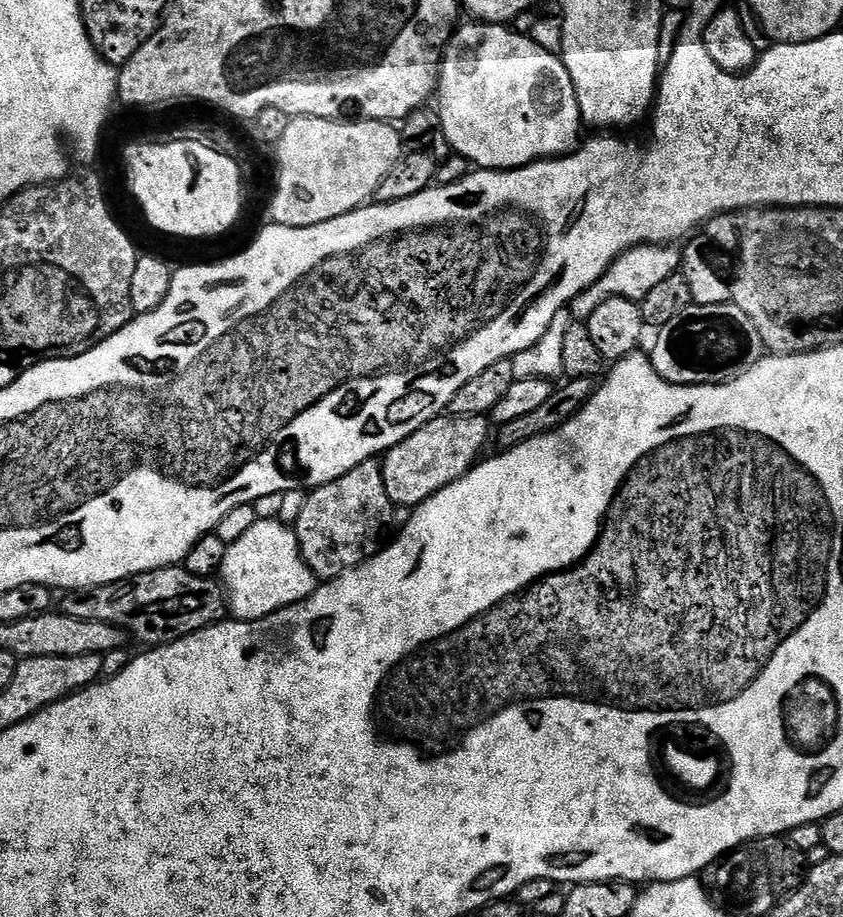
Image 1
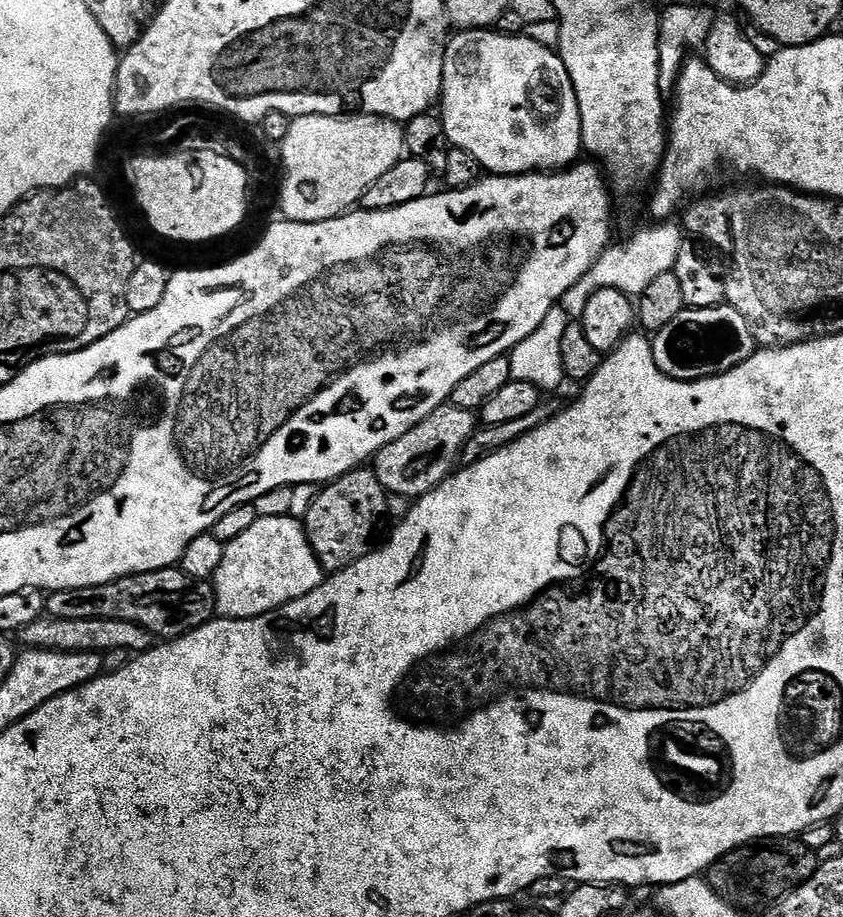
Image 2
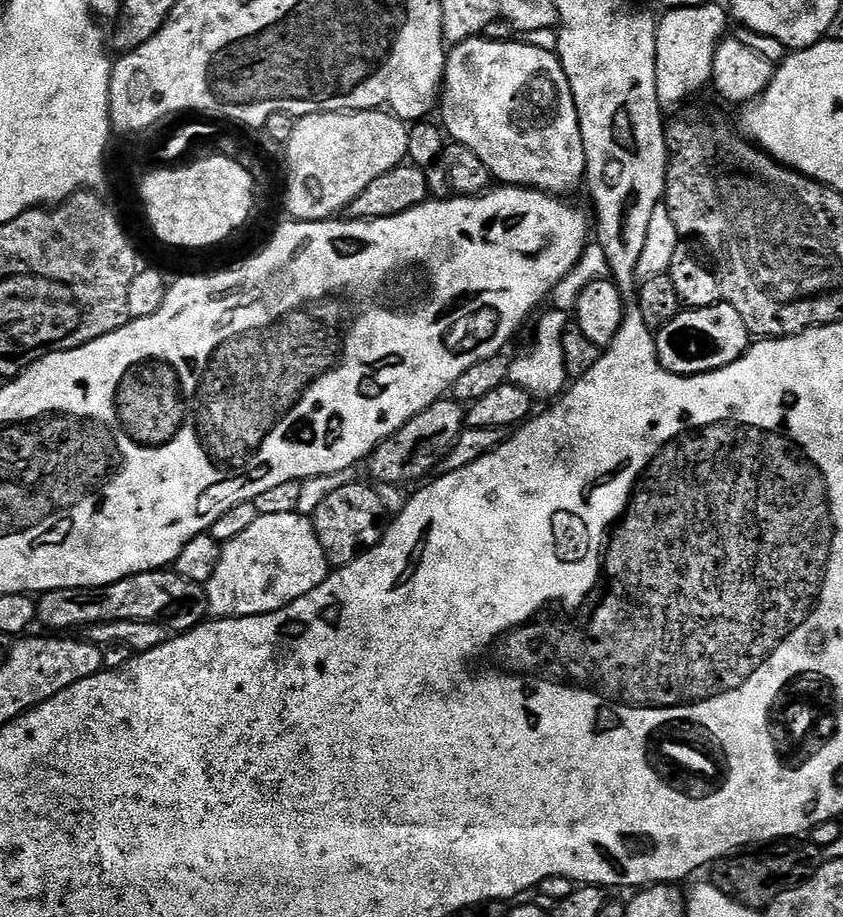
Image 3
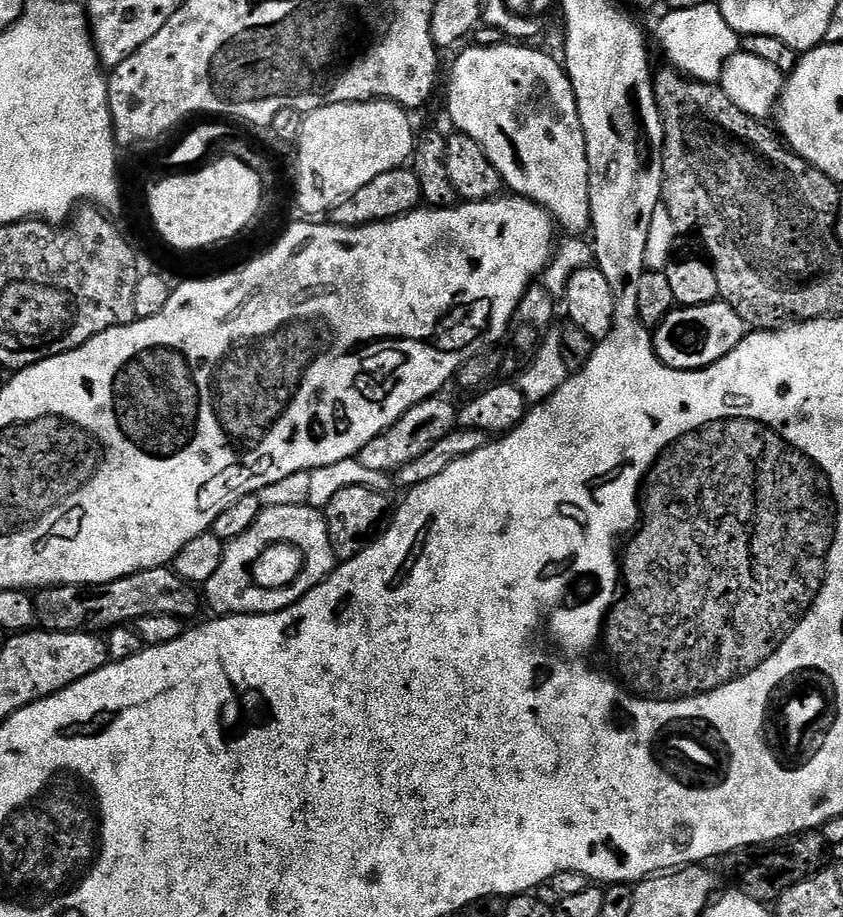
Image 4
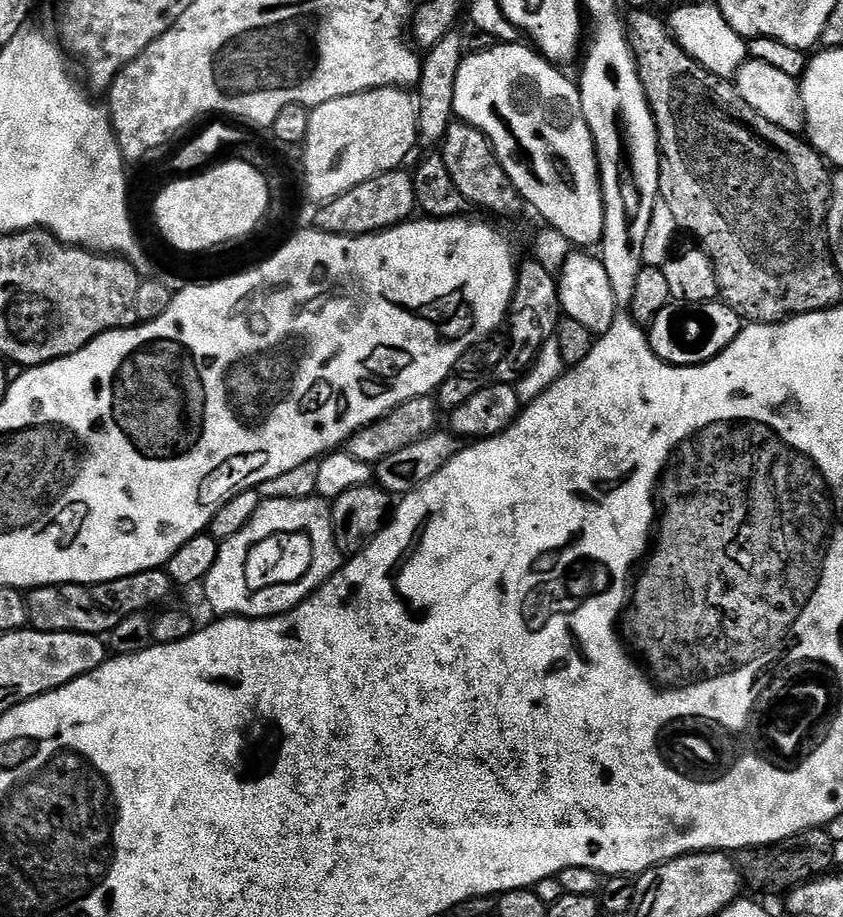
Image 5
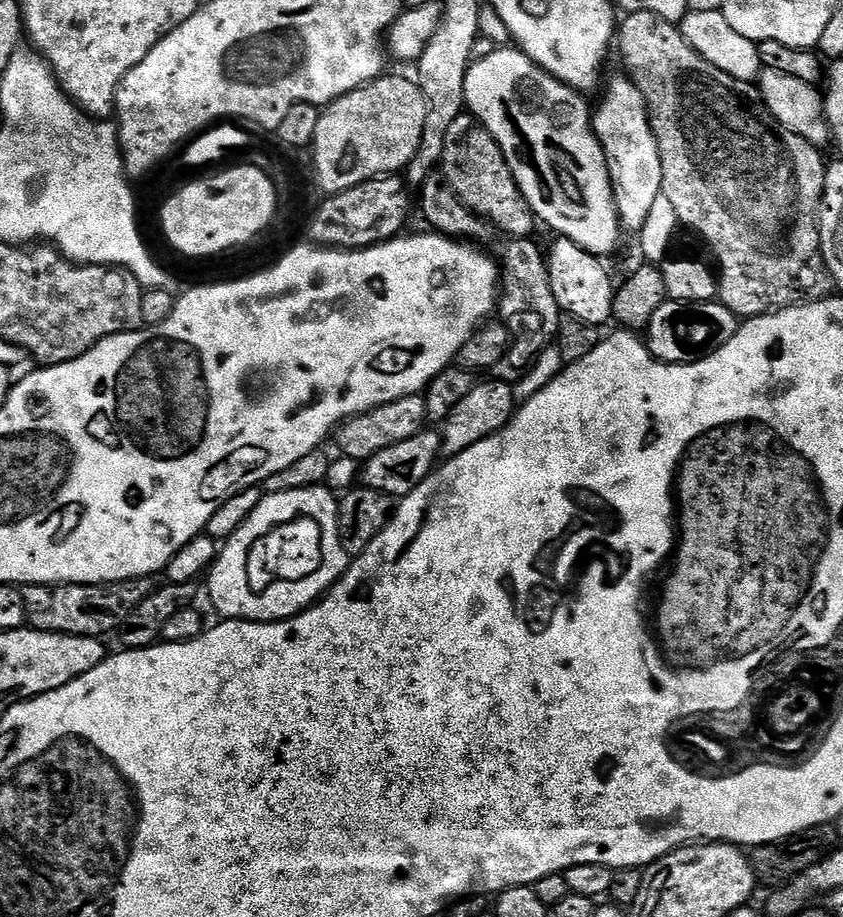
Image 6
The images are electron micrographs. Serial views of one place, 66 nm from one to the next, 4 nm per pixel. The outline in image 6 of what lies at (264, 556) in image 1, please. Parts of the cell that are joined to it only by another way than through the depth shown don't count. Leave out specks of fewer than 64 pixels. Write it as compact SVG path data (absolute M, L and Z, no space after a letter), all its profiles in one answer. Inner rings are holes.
M324 484L280 493L265 493L246 522L229 540L223 541L216 560L207 573L208 596L212 599L213 606L221 612L221 617L270 624L289 620L317 603L333 584L340 581L350 563L350 558L346 550L342 550L342 542L338 538L339 509L337 493ZM306 516L314 516L322 524L324 564L242 564L246 548L250 544L258 546L262 538L274 534L275 528L282 530L282 526L286 528L296 522L308 520Z

